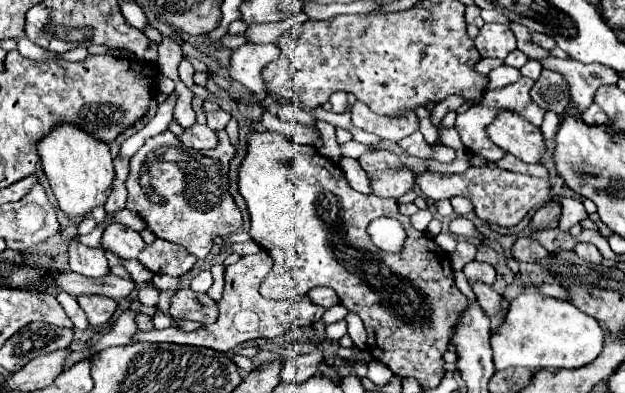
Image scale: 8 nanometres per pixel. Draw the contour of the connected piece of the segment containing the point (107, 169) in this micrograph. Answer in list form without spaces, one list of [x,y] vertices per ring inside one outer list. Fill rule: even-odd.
[[[59,125],[43,141],[39,141],[37,151],[57,203],[69,219],[81,221],[83,217],[91,215],[93,209],[107,203],[115,181],[115,169],[109,147],[103,141],[91,137],[81,129],[75,129],[75,125]]]

